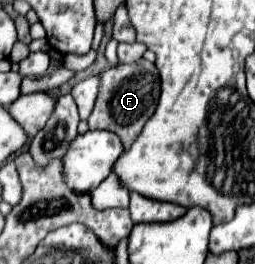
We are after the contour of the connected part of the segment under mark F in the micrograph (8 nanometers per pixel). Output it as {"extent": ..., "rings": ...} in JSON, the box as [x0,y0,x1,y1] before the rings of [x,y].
{"extent":[87,59,159,149],"rings":[[[139,59],[137,63],[131,65],[119,63],[115,67],[107,67],[101,73],[101,83],[99,83],[99,93],[97,93],[93,113],[87,119],[89,129],[111,131],[119,135],[123,147],[129,149],[139,137],[145,121],[153,115],[157,107],[157,99],[159,99],[159,71],[153,63]]]}

